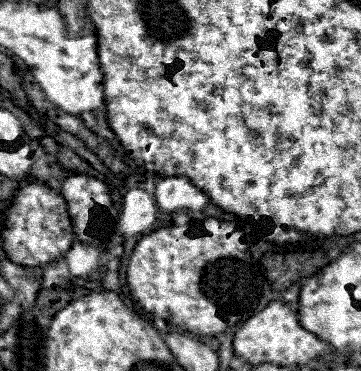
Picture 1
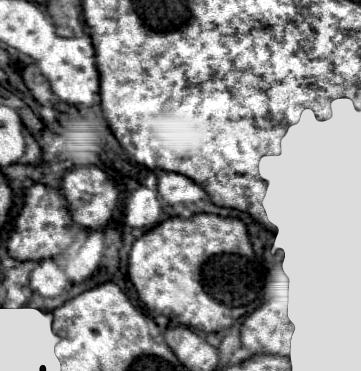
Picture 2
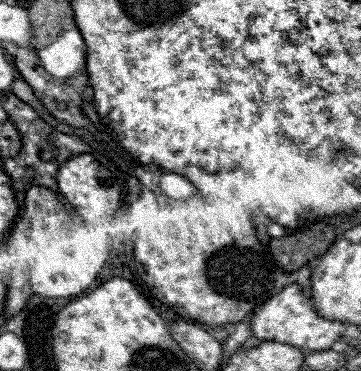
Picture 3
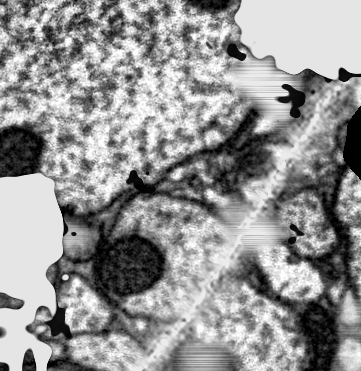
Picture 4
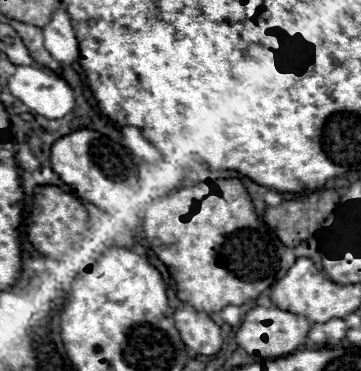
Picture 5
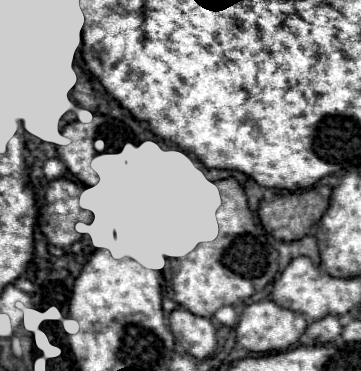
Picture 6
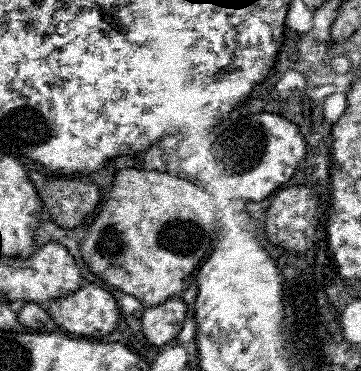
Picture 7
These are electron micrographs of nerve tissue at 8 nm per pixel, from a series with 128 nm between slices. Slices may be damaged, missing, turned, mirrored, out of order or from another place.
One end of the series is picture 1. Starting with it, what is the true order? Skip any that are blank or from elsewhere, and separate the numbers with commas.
1, 2, 3, 4, 5, 6, 7

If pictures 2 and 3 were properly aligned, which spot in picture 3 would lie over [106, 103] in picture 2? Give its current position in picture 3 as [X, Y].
[101, 105]

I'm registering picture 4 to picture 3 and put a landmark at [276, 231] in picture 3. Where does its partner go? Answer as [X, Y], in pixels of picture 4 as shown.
[93, 227]

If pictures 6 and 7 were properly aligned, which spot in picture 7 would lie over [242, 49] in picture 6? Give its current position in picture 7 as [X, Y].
[116, 42]

